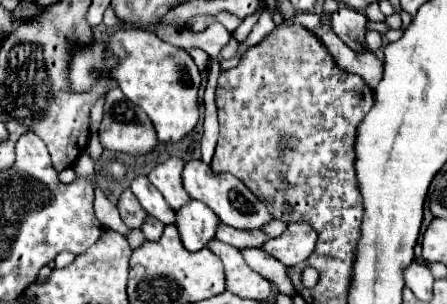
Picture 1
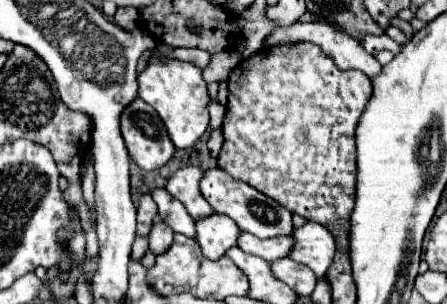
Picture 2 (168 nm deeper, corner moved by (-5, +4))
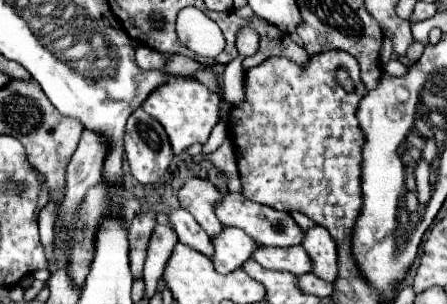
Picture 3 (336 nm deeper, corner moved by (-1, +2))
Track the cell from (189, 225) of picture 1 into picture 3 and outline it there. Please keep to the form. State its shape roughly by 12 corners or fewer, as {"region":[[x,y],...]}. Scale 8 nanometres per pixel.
{"region":[[237,227],[211,237],[213,265],[229,273],[257,243]]}

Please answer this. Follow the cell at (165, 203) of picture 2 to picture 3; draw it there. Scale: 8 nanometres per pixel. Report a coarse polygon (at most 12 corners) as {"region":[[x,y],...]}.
{"region":[[177,207],[167,213],[179,241],[213,255],[209,235],[193,215]]}

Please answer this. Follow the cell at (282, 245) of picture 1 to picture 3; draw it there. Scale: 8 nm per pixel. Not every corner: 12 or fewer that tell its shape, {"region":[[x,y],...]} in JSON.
{"region":[[321,225],[305,231],[301,245],[311,271],[323,281],[337,277],[337,249]]}

